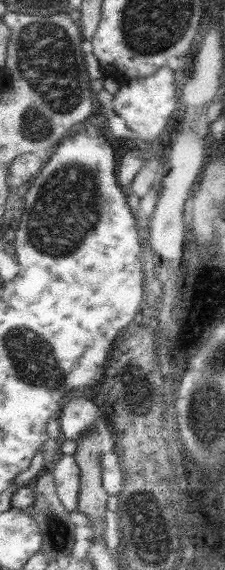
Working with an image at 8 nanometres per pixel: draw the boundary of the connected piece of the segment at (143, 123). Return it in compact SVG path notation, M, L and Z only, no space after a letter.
M168 66L161 67L155 74L148 77L131 78L127 82L120 81L121 86L115 95L112 95L110 108L115 115L120 116L127 123L127 128L137 132L141 140L155 140L167 125L167 121L177 113L177 83L174 71Z

